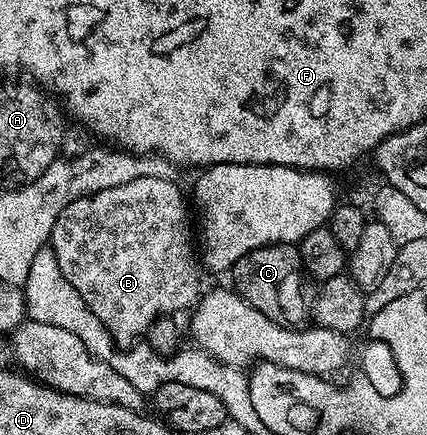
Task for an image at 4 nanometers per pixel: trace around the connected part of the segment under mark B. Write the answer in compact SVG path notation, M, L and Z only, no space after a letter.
M151 177L132 179L120 187L81 197L68 203L50 228L48 248L56 255L64 279L80 291L92 315L104 323L110 338L119 347L129 347L145 338L158 317L177 314L177 309L189 310L200 296L200 257L195 246L194 249L190 246L196 241L192 232L192 213L186 210L187 194L185 197L178 190L176 181Z

